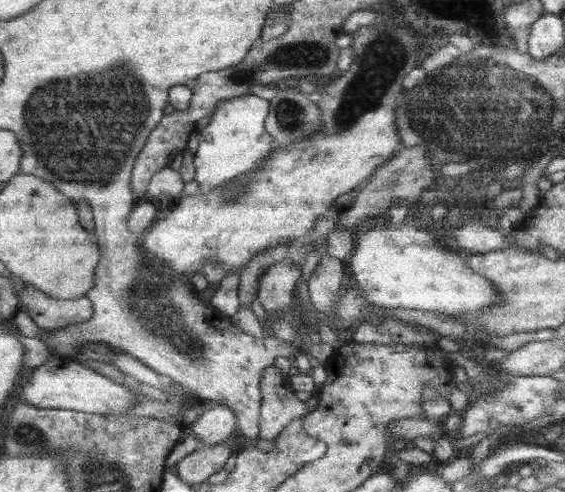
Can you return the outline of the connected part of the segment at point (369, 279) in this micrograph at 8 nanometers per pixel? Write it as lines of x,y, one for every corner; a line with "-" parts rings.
382,216
368,222
368,229
355,233
350,267
358,288
376,306
385,310
398,307
426,312
446,313
456,321
459,315
483,311
500,302
498,291
488,279
474,273
457,254
438,247
434,237
416,229
410,221
392,224

